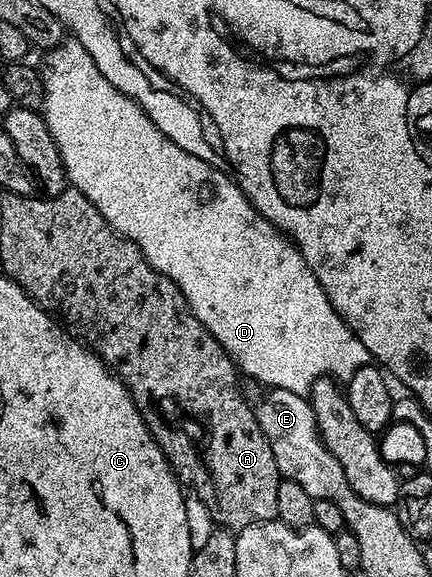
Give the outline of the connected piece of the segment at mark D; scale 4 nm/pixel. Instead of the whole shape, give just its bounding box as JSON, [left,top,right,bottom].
[42,40,370,396]

